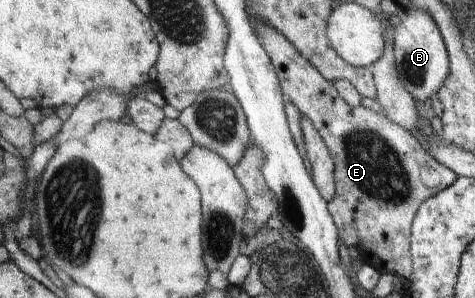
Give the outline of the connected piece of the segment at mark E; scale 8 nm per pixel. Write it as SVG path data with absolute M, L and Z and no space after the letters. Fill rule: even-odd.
M261 19L254 29L263 49L271 59L286 100L293 103L299 112L311 121L331 155L336 193L333 201L328 203L328 211L335 223L338 239L350 249L357 248L365 262L373 265L380 274L399 275L407 280L412 273L410 237L413 219L427 199L447 189L457 181L458 176L451 169L437 163L423 149L421 140L407 129L389 121L385 115L362 106L351 107L345 103L339 97L334 83L324 79L323 75L304 59L277 29L263 23Z

